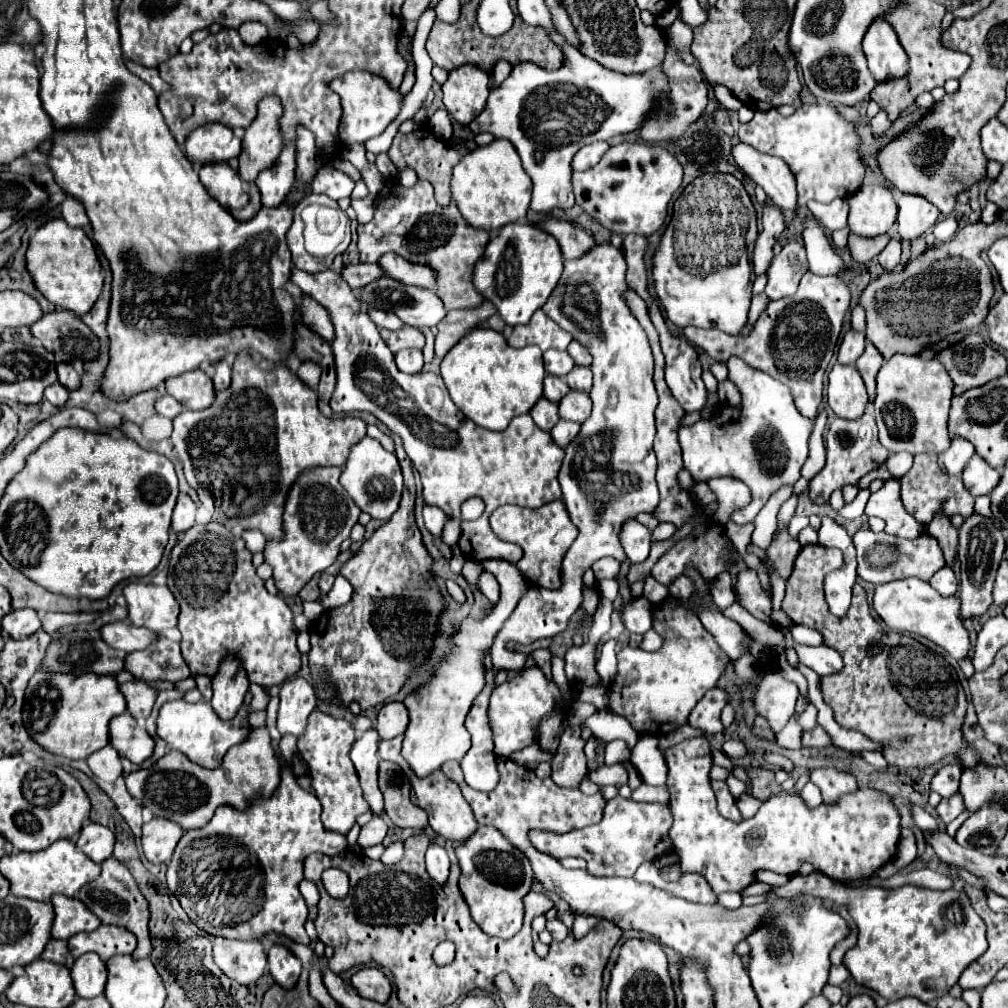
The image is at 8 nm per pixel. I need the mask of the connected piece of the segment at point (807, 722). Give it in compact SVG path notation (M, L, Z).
M809 703L809 707L807 707L807 711L805 711L805 713L803 713L801 717L799 717L799 723L801 723L801 727L803 728L803 730L805 731L812 730L817 725L817 721L815 721L816 714L817 714L817 710L815 706Z

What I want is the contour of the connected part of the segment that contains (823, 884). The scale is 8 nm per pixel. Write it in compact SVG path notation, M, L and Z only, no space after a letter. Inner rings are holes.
M813 871L809 875L793 877L783 887L755 881L741 891L741 895L763 893L787 899L807 893L849 907L851 919L859 929L859 939L857 945L847 951L843 963L858 984L877 991L889 1001L911 995L923 1003L933 1003L935 999L947 995L961 973L987 951L985 923L971 907L969 897L959 889L933 891L917 885L903 885L895 889L879 885L851 887Z

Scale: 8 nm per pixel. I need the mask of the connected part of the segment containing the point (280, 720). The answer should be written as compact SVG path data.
M291 679L281 685L281 705L277 717L277 729L281 735L293 735L299 739L307 727L307 717L315 709L313 687L305 679Z

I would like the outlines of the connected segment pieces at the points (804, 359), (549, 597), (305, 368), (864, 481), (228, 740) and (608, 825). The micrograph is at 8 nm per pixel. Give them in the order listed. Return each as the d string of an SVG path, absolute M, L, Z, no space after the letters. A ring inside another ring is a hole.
M805 273L797 293L787 299L769 301L765 311L757 319L753 333L749 337L743 337L739 343L727 343L725 333L717 329L685 327L683 335L689 343L703 349L715 361L727 363L731 355L739 355L739 359L747 361L751 367L773 375L793 391L797 409L807 417L815 417L821 403L823 377L833 357L843 317L849 309L849 301L849 289L841 279ZM779 325L787 325L787 333L783 337L777 335Z
M611 243L597 245L593 251L589 251L581 259L565 261L565 271L559 279L559 285L547 299L547 303L541 307L545 315L549 315L559 327L569 331L575 341L579 341L583 347L589 349L593 355L591 371L593 371L593 413L591 417L581 425L579 435L569 443L565 449L565 459L559 471L559 483L561 483L561 501L565 503L569 517L573 525L579 529L579 535L571 549L567 551L563 559L563 585L561 589L549 591L541 587L529 587L527 593L521 597L519 605L511 613L511 617L505 621L503 629L497 633L493 643L493 653L497 655L497 647L505 647L509 643L517 645L531 645L541 639L551 639L557 633L565 631L569 619L577 611L577 607L583 601L581 589L583 589L583 573L589 565L593 565L601 557L615 557L622 563L627 561L627 555L619 543L619 531L627 519L633 519L639 513L651 513L657 507L659 491L655 483L655 453L653 453L653 439L655 439L655 417L653 411L657 407L657 393L653 387L653 355L647 341L647 335L643 327L635 321L629 307L625 305L623 291L627 291L625 281L625 259L623 253L613 247Z
M305 361L297 371L298 377L313 390L316 390L320 381L322 368L312 361Z
M882 465L881 467L871 471L867 475L865 475L860 481L858 482L857 488L864 489L869 486L869 484L876 479L880 480L887 480L888 479L888 471L885 465Z
M250 683L249 690L251 691L253 698L249 706L244 704L241 706L241 711L237 713L235 719L231 721L223 721L215 715L213 707L205 701L199 701L199 703L187 703L187 701L171 701L171 703L165 703L159 711L159 717L157 717L157 735L169 745L169 749L177 749L181 751L183 755L187 755L193 763L201 765L201 767L207 767L207 769L215 769L221 765L221 759L225 757L225 753L241 743L241 727L249 731L249 721L247 721L247 715L251 711L258 711L266 708L270 695L265 693L265 689L255 683Z
M615 797L607 801L603 819L597 825L575 829L569 833L531 831L529 839L535 849L551 857L581 857L587 861L587 871L595 877L633 877L637 867L646 860L660 857L672 850L667 834L671 825L671 811L665 803L637 803L631 799Z

